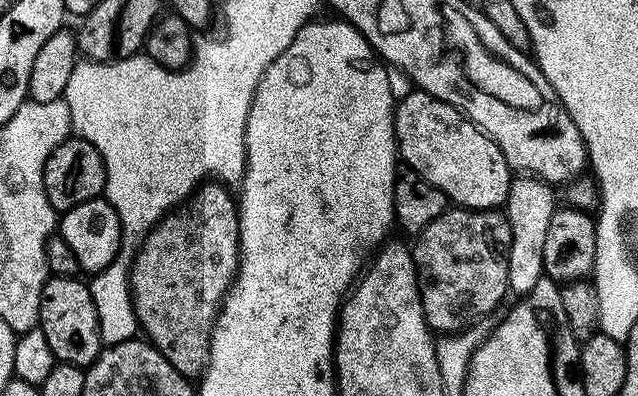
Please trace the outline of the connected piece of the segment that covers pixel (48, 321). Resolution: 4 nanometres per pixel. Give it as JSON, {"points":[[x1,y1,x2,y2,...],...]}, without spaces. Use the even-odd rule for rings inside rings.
{"points":[[48,276,43,288,43,298,39,308,38,328,45,331,45,340,53,351,56,362,65,365,90,367,104,348,97,323,97,307,93,307,91,286,78,276]]}

